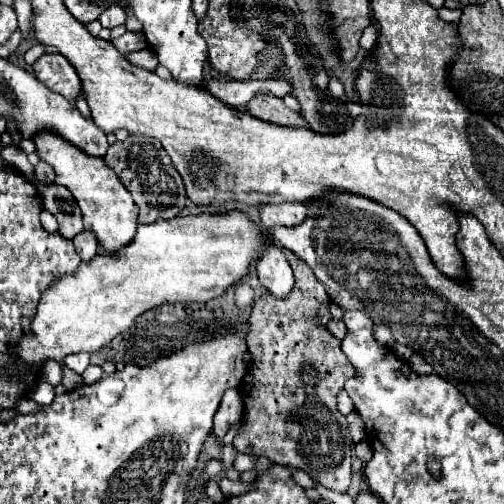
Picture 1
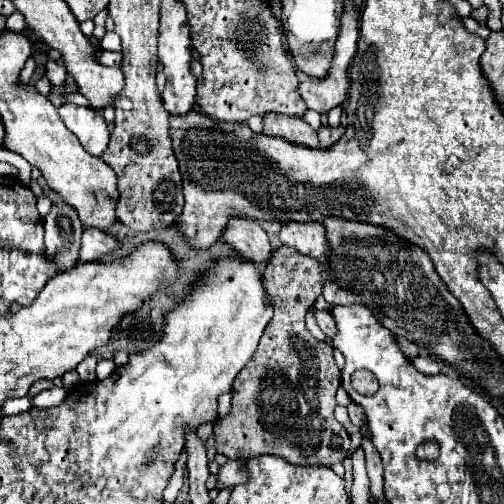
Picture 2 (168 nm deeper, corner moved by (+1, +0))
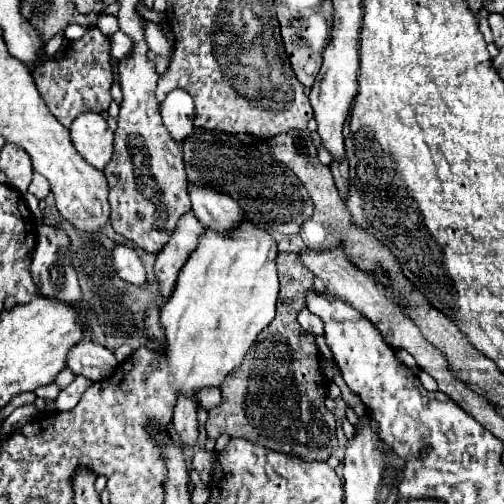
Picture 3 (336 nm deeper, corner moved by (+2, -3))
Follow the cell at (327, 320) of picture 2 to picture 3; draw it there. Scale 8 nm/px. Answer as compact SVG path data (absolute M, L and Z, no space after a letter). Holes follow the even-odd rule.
M304 308L304 310L298 314L298 322L300 322L300 326L302 326L306 332L310 332L310 334L314 334L314 336L320 336L320 334L324 332L322 320L320 320L318 316L314 316L312 312L308 312L308 308Z

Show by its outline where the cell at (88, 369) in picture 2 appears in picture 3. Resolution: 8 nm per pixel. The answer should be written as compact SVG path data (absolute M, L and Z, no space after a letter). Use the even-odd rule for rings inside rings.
M90 338L78 342L68 354L68 368L74 374L88 376L94 382L108 378L116 366L118 360L114 358L114 354L100 344L94 344Z

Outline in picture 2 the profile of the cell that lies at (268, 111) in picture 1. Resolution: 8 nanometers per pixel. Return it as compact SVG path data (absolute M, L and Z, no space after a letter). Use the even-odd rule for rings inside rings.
M265 115L265 135L269 137L279 137L283 141L319 149L319 139L317 133L299 117L289 117L289 115Z

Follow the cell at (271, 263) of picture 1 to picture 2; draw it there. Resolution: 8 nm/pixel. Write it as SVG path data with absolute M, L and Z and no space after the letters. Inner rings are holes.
M231 215L227 227L223 231L225 243L229 243L241 257L261 267L271 257L271 245L267 233L261 229L259 223L249 221L245 215Z

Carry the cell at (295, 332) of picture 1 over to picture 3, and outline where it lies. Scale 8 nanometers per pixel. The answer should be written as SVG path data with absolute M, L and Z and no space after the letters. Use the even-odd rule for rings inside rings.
M280 252L276 266L280 278L276 318L260 332L242 366L220 386L222 404L208 410L206 432L212 440L226 432L230 438L244 438L308 462L328 460L338 448L336 420L324 404L330 382L322 372L316 338L304 332L296 320L304 308L306 290L314 284L314 274L302 264L296 252Z

